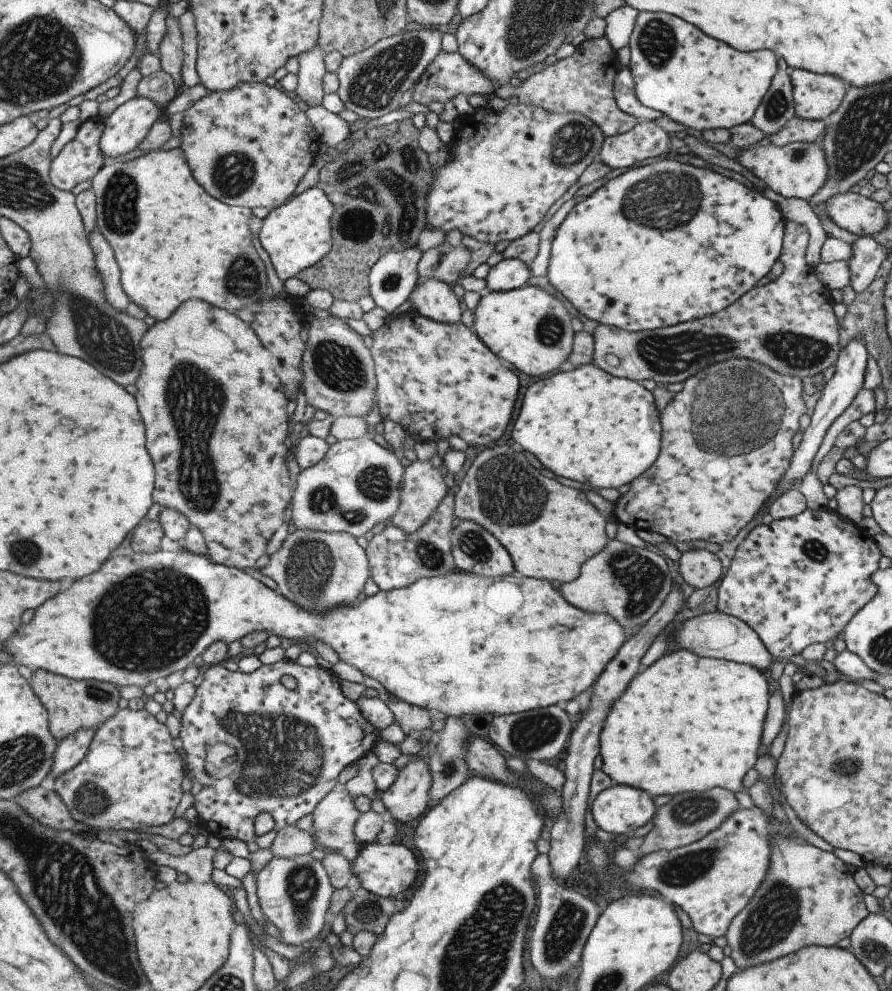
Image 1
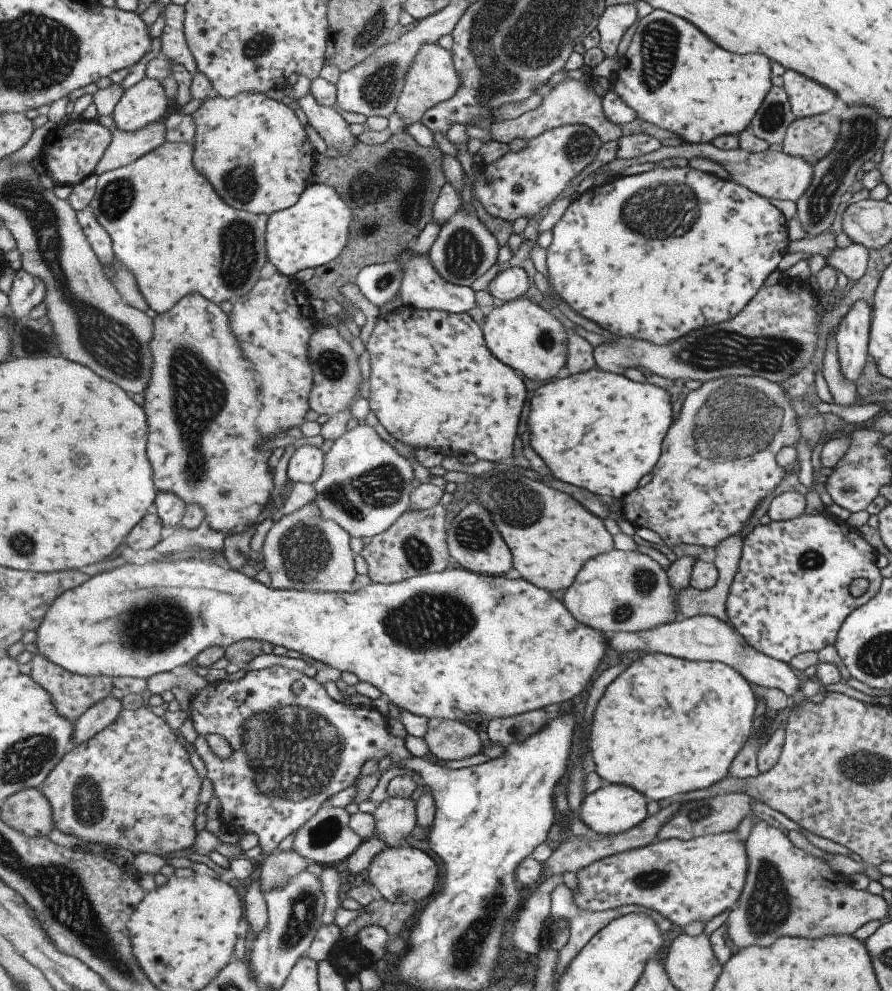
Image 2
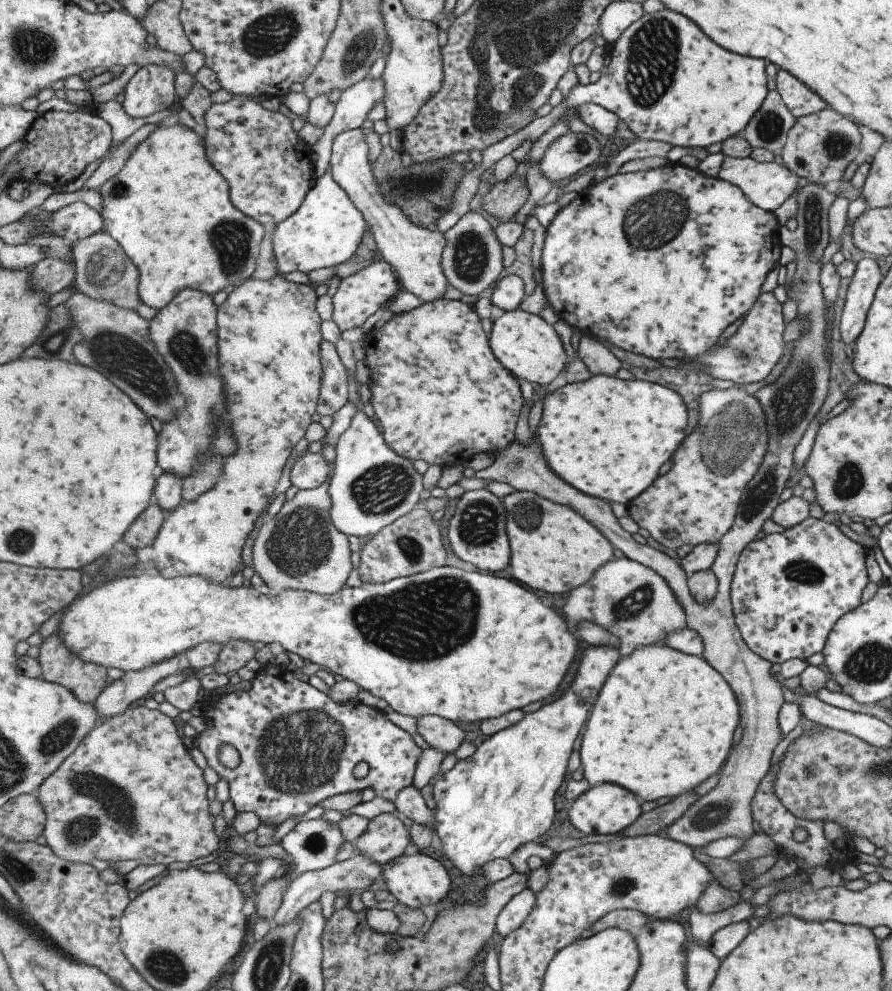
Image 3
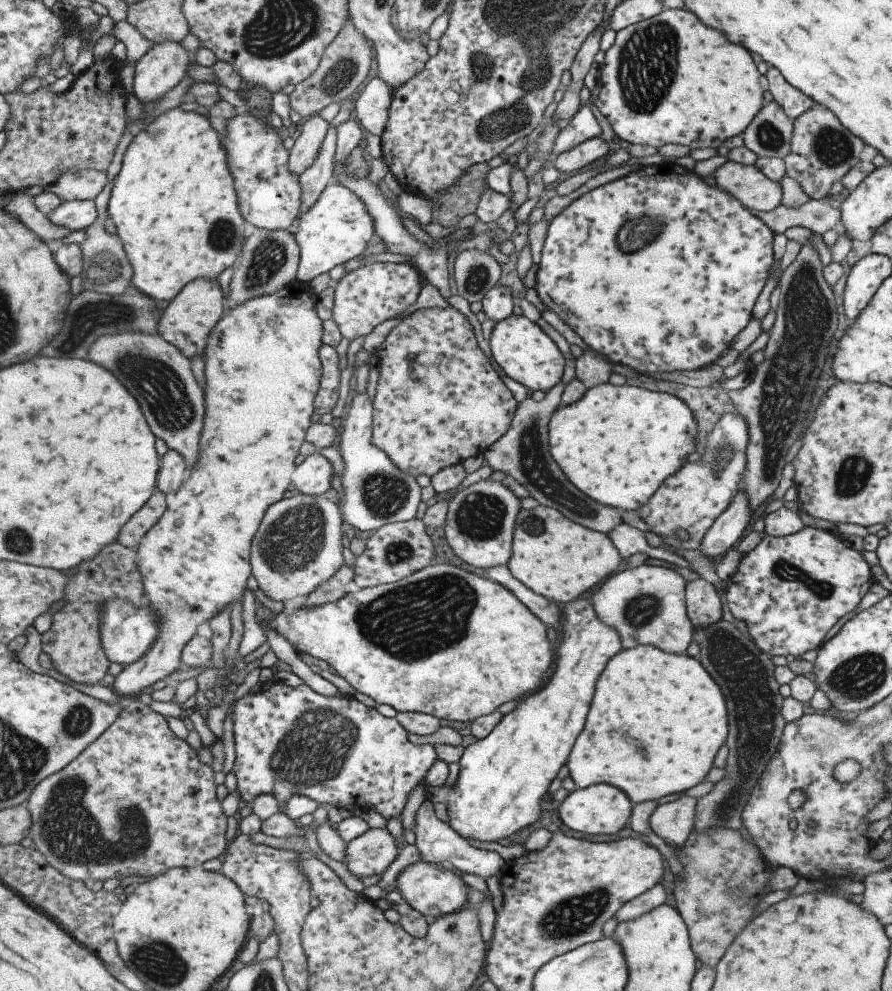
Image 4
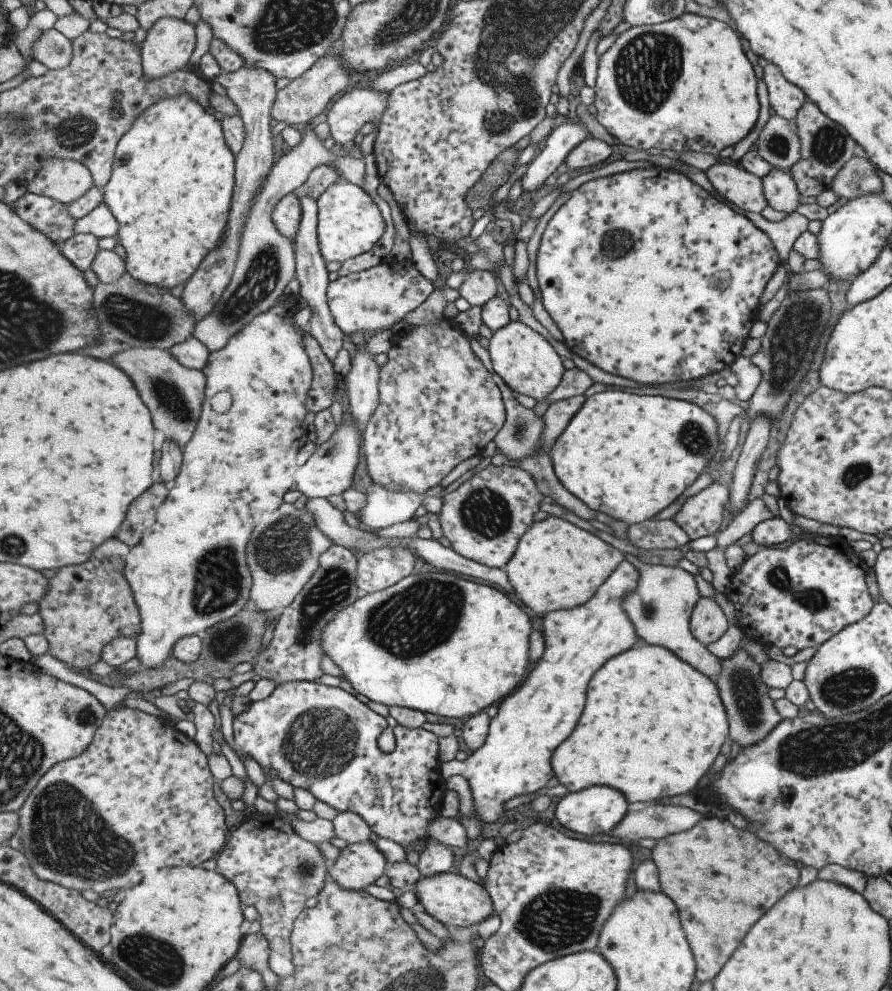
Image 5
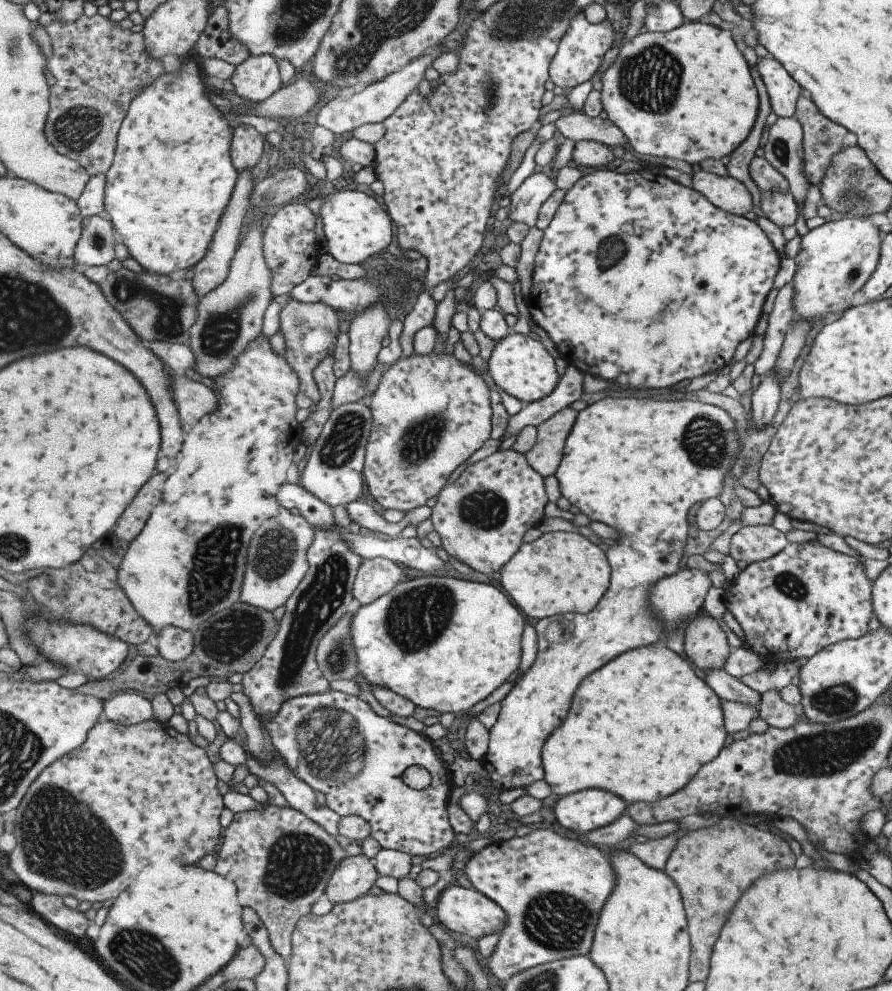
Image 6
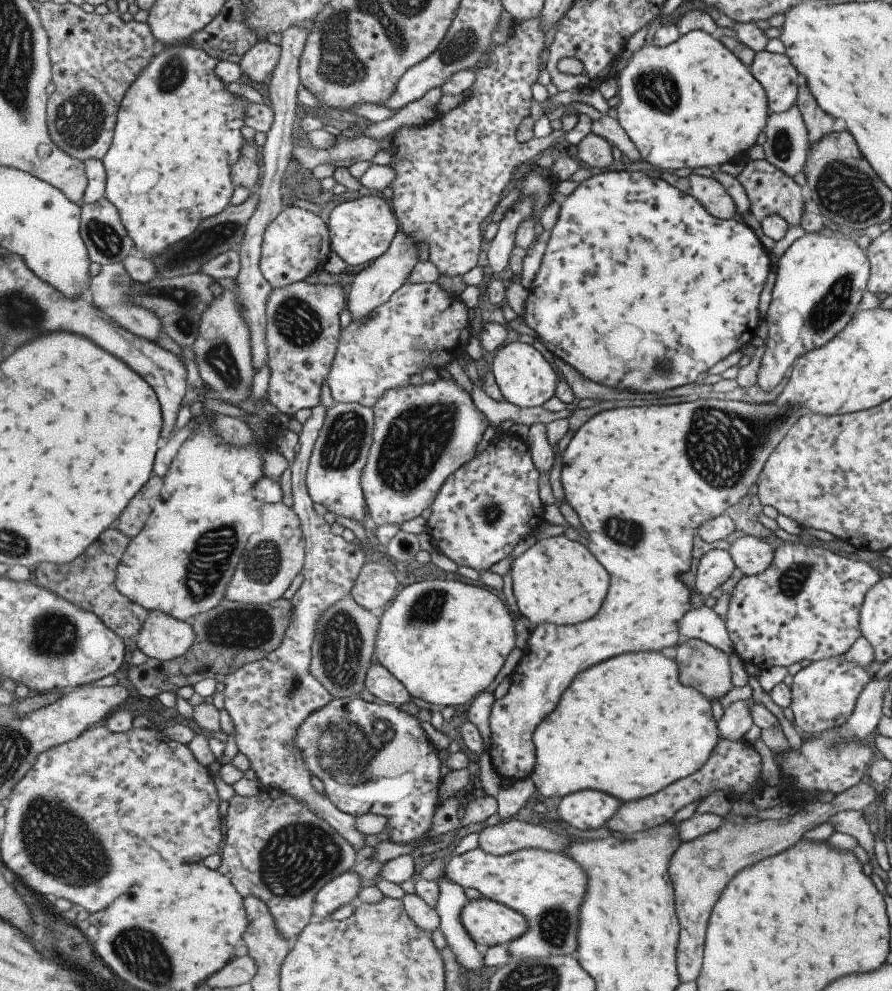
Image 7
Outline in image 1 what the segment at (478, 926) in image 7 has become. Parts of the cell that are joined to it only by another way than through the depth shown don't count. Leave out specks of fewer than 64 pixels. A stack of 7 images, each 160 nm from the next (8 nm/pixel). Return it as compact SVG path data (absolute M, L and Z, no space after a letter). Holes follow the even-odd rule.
M397 842L388 844L367 843L358 848L359 854L351 862L351 868L355 871L361 887L367 892L380 897L397 897L413 886L413 880L417 872L417 861L409 848Z

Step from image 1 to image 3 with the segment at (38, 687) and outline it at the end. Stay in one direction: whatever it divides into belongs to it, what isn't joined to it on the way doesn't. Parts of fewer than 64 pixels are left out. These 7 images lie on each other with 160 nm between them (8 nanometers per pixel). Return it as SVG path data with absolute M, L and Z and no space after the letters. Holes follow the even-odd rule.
M59 633L49 635L39 647L40 657L37 660L40 664L41 676L48 681L66 686L83 702L95 703L101 693L111 684L111 670L107 670L106 666L82 659L68 647L68 644Z

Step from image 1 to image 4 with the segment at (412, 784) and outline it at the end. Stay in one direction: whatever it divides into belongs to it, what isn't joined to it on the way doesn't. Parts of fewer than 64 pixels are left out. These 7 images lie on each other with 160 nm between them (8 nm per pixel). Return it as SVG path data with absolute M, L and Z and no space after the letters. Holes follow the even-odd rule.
M369 828L346 844L342 863L351 875L362 879L380 875L396 854L397 846L386 828Z

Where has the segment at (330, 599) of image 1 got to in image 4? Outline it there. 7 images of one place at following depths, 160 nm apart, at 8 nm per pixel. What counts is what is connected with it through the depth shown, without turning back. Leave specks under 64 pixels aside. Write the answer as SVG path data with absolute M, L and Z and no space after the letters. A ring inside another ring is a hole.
M295 494L273 503L262 516L250 542L250 574L265 596L287 602L307 596L343 563L339 509L323 496Z

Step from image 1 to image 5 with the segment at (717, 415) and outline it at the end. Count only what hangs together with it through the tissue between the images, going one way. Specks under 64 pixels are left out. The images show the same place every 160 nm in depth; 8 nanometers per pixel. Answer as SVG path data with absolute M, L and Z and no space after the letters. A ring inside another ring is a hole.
M721 481L710 483L687 499L671 519L688 536L689 541L718 532L729 493L722 485Z

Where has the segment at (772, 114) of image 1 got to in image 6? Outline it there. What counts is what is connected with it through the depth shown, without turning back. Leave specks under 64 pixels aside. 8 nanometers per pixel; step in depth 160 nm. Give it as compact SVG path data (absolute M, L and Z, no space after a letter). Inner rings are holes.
M777 117L769 127L763 158L788 182L795 204L805 202L808 182L803 170L802 128L793 117Z

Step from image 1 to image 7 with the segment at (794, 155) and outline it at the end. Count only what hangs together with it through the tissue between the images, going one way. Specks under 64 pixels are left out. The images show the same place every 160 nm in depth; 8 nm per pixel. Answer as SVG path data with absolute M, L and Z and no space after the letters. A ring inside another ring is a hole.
M669 171L663 172L661 178L679 192L691 195L713 218L724 221L735 218L736 206L717 179L693 174L677 177Z

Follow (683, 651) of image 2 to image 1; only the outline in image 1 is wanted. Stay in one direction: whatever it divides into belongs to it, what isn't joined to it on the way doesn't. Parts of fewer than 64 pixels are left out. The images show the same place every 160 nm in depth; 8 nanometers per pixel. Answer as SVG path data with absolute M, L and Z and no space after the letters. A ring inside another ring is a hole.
M719 611L706 612L686 619L674 627L672 639L679 648L695 653L700 657L710 659L725 659L739 664L749 665L764 673L773 661L767 649L762 645L758 636L738 618L720 613Z

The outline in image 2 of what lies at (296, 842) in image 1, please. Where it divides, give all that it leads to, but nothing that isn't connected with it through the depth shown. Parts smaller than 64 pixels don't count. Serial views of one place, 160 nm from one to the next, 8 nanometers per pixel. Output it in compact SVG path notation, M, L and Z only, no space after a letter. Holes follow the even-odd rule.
M295 850L274 851L256 868L259 890L265 895L265 892L273 888L283 888L293 876L297 876L307 866L307 858L301 858Z

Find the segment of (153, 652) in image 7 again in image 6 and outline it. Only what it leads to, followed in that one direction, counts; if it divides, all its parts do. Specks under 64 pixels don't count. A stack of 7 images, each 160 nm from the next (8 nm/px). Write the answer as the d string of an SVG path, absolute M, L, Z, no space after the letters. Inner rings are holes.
M166 626L156 635L152 635L151 642L157 649L158 655L169 662L183 660L194 645L193 633L182 628Z

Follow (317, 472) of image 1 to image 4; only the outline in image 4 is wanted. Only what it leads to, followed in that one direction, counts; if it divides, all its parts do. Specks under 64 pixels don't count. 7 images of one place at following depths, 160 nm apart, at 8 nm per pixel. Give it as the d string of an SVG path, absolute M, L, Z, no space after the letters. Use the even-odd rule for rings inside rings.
M356 393L348 404L343 432L339 440L339 453L343 461L343 472L340 478L343 498L339 500L339 512L345 524L359 535L368 535L387 523L408 521L414 518L419 506L419 489L415 479L400 471L370 441L372 428L372 400L367 394Z

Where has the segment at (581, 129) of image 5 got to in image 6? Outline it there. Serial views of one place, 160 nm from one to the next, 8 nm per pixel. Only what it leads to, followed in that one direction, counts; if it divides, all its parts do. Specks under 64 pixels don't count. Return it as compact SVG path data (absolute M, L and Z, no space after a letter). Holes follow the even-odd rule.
M542 173L530 174L509 195L508 224L523 222L528 228L535 227L537 210L556 189L556 184Z

